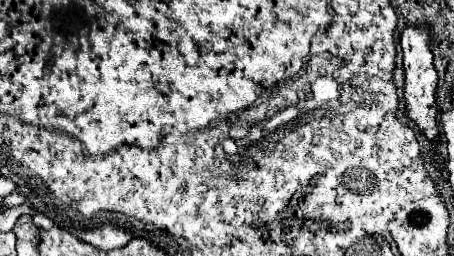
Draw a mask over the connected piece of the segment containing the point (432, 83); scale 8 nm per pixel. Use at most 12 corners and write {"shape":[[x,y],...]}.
{"shape":[[428,27],[400,33],[404,113],[436,145]]}

